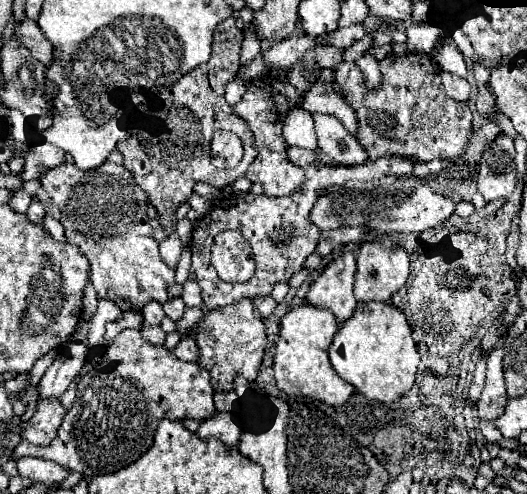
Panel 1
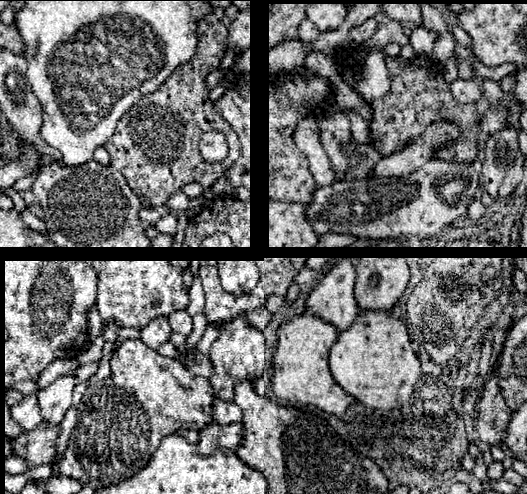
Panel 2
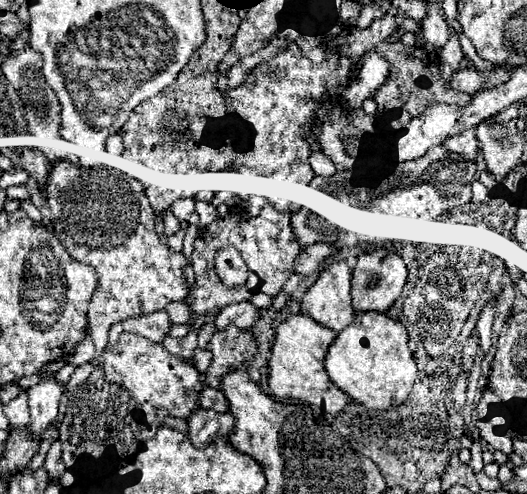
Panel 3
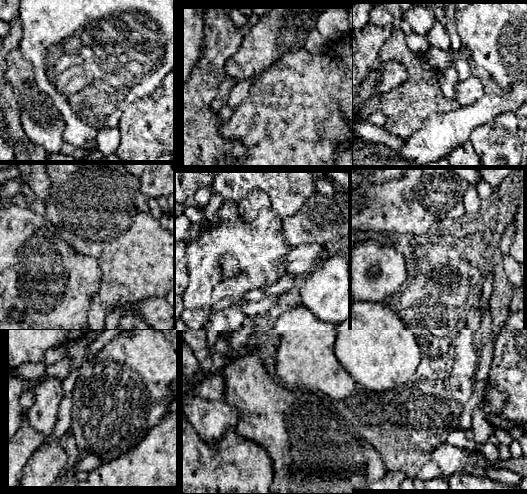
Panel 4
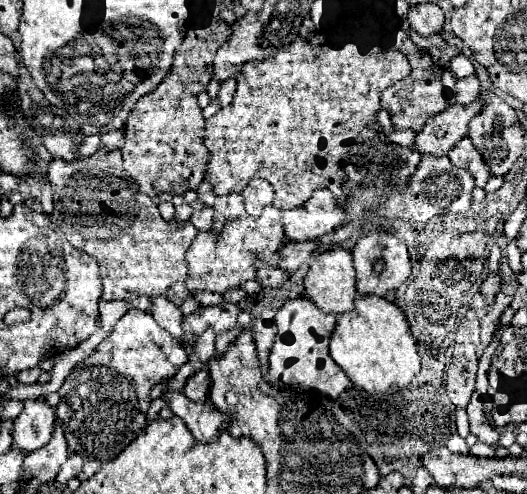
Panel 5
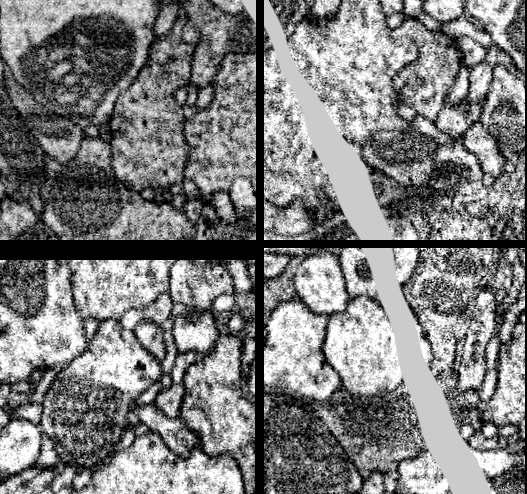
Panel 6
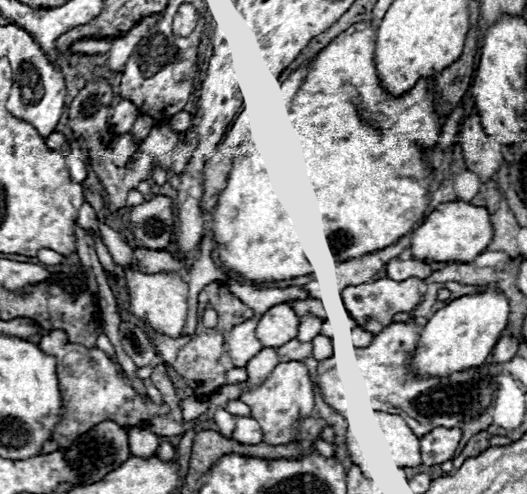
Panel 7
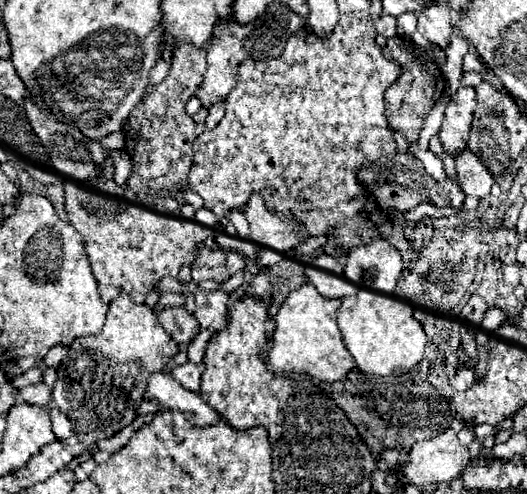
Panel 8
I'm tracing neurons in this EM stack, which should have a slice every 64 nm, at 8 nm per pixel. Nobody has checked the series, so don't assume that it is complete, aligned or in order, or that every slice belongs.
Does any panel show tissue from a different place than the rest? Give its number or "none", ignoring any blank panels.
7

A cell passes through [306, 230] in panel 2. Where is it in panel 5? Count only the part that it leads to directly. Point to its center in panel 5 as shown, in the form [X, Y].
[218, 261]

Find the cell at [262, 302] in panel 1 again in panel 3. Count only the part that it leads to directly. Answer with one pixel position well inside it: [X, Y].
[242, 314]

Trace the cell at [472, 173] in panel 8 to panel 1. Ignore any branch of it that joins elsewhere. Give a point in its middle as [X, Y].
[407, 115]

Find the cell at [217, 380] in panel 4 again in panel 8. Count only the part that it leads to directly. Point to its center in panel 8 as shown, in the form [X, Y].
[189, 375]

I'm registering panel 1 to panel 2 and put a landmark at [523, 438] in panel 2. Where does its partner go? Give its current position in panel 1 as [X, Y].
[523, 428]

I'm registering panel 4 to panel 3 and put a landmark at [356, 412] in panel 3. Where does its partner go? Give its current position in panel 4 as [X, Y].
[359, 395]

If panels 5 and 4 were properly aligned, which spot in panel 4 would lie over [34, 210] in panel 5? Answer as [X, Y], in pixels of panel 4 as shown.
[31, 209]

